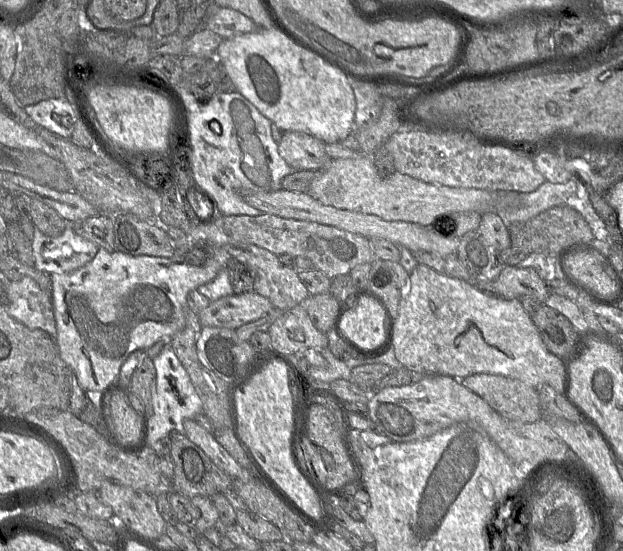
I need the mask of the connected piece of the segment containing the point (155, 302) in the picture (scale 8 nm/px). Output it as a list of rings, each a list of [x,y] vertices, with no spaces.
[[[187,235],[186,242],[182,246],[175,248],[174,254],[171,257],[132,256],[117,250],[108,252],[104,248],[99,247],[95,257],[85,266],[69,273],[52,273],[51,296],[57,328],[55,342],[61,358],[76,375],[80,387],[84,391],[101,391],[119,378],[121,366],[132,352],[146,351],[158,341],[169,341],[172,336],[183,329],[186,323],[186,314],[188,311],[187,296],[189,292],[197,290],[199,286],[212,281],[222,269],[227,267],[231,260],[232,257],[224,246],[215,245],[200,238],[188,238]]]

